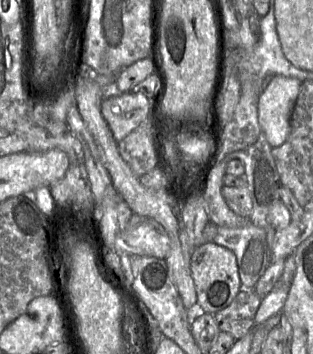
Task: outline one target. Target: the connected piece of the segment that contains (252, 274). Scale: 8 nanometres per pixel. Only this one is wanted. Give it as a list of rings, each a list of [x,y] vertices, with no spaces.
[[[253,223],[239,228],[218,227],[213,242],[236,255],[243,287],[254,288],[271,264],[267,231]]]

